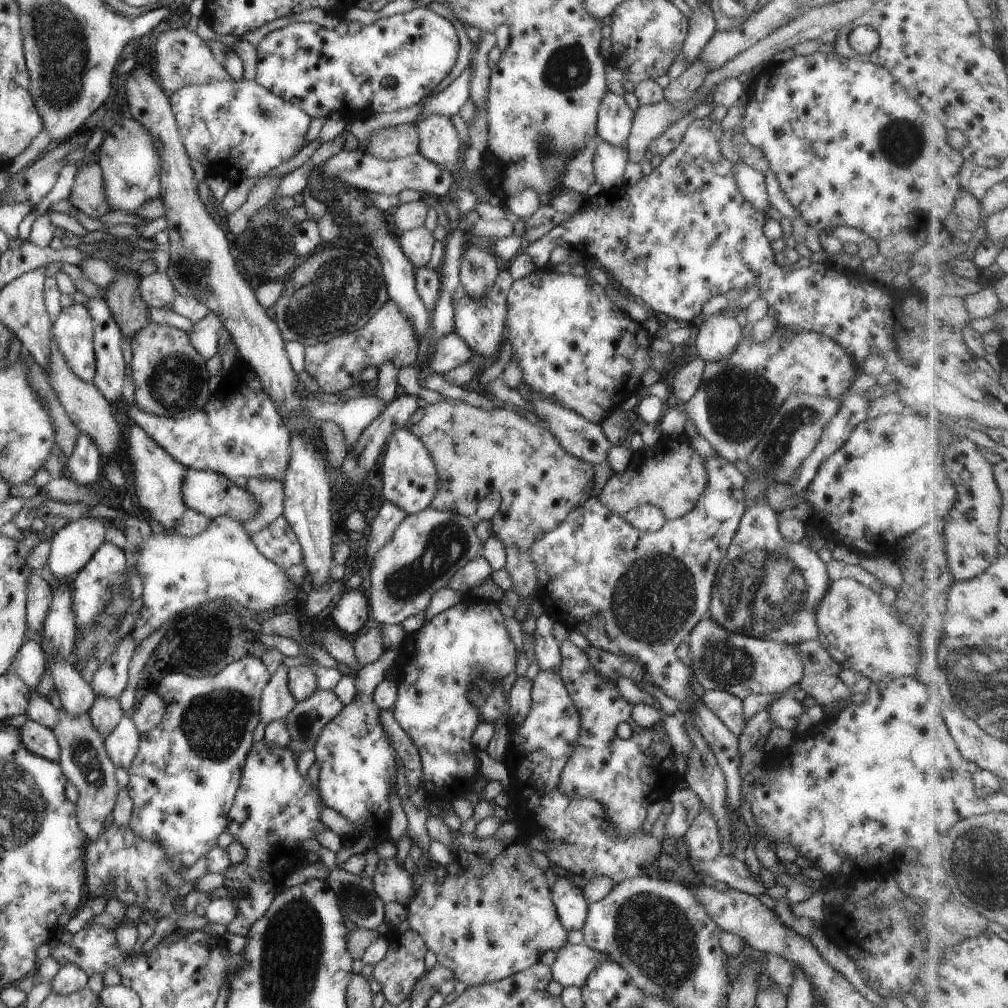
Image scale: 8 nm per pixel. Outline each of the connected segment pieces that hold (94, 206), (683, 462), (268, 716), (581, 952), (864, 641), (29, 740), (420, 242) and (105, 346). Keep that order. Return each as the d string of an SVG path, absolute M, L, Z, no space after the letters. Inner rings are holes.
M97 162L84 164L75 176L74 186L67 199L76 209L92 217L99 217L110 211L104 198L104 180Z
M663 436L656 444L642 446L635 452L624 472L615 472L600 494L599 500L616 514L626 515L632 508L650 502L660 506L667 520L681 518L694 509L698 498L708 486L708 470L704 456L690 446L690 439L683 436Z
M281 663L263 689L258 712L260 722L270 724L283 720L296 702L288 690L288 668Z
M584 943L578 945L564 944L556 951L554 963L550 966L552 978L562 987L582 987L588 974L606 958L606 954L600 954L589 948Z
M852 578L833 581L816 612L816 623L820 630L819 642L832 659L840 662L842 669L860 673L872 683L890 682L890 680L904 677L926 679L926 675L922 673L922 647L928 633L919 632L915 626L902 622L902 614L894 608L893 604L884 604L879 596L878 592Z
M28 718L25 724L18 728L18 732L20 732L20 742L26 750L30 750L32 754L46 758L50 762L59 763L60 746L52 729Z
M424 225L416 229L402 232L398 240L402 252L410 260L415 269L422 268L431 260L432 249L435 244L433 232L428 232Z
M90 298L86 302L86 307L94 320L94 349L96 350L96 376L92 383L104 396L104 400L112 406L115 402L122 400L122 392L125 377L125 367L123 354L122 354L122 332L118 322L114 320L110 308L104 298Z

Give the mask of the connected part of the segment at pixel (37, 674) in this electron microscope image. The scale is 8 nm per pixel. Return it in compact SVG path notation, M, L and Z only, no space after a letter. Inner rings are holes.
M32 638L23 643L10 670L20 676L24 680L24 684L33 690L44 674L44 666L46 666L44 651L39 641Z

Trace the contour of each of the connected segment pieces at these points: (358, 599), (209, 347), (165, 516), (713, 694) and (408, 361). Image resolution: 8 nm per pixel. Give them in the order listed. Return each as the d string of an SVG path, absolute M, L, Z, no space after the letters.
M358 588L341 593L341 598L329 609L329 618L334 619L336 628L344 634L356 634L369 622L368 600Z
M210 310L190 330L189 338L192 345L206 361L219 352L219 331L223 326L222 320Z
M132 424L126 436L126 454L130 458L136 478L136 496L140 505L144 507L152 517L152 520L159 522L164 531L176 530L176 524L180 522L180 516L186 512L188 506L182 496L182 484L186 478L186 470L180 462L177 462L168 455L146 432L143 428Z
M708 690L702 696L702 703L710 710L717 718L722 720L722 723L739 737L747 721L743 711L743 701L728 692L720 690Z
M387 300L362 328L342 334L329 342L318 342L306 347L305 370L324 394L339 394L360 384L360 374L364 368L380 368L380 364L390 360L396 368L412 366L417 360L418 351L419 344L412 324L408 324L408 318L400 314L400 308L392 300Z

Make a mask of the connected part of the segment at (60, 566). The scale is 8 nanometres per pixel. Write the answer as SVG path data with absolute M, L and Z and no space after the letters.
M85 517L56 529L46 569L60 580L74 578L105 542L107 529L98 518Z

